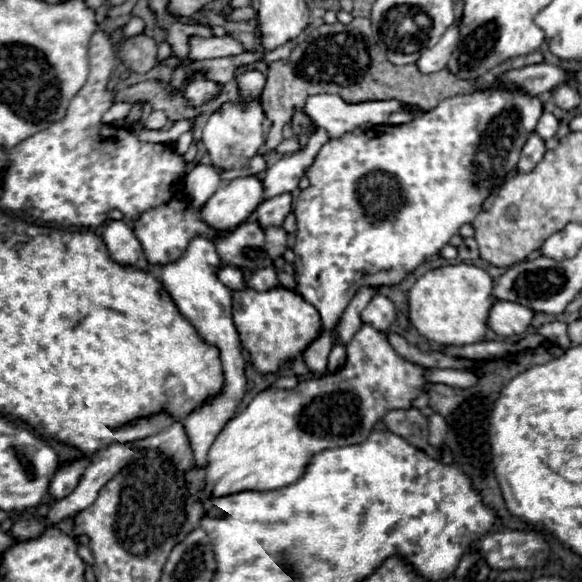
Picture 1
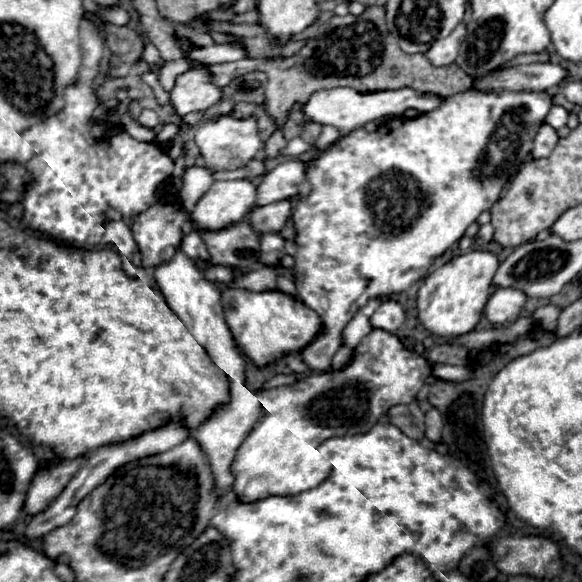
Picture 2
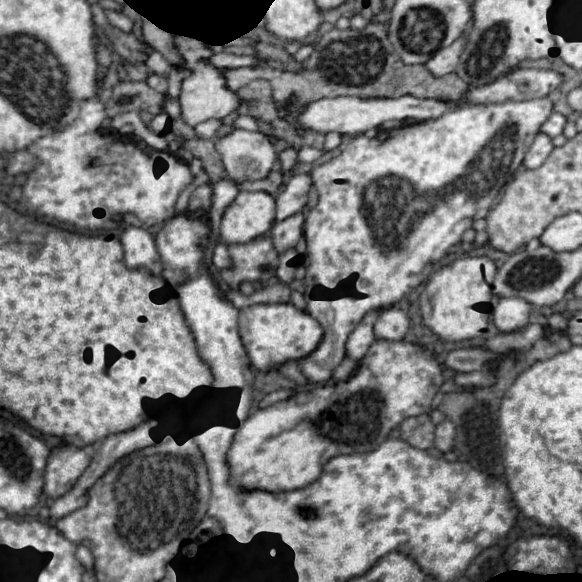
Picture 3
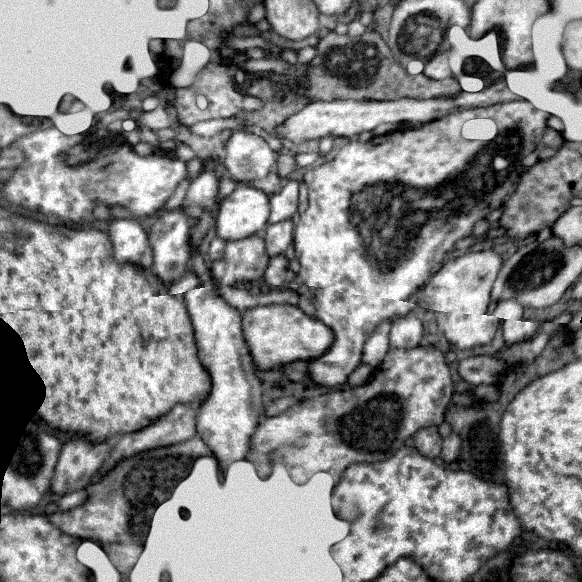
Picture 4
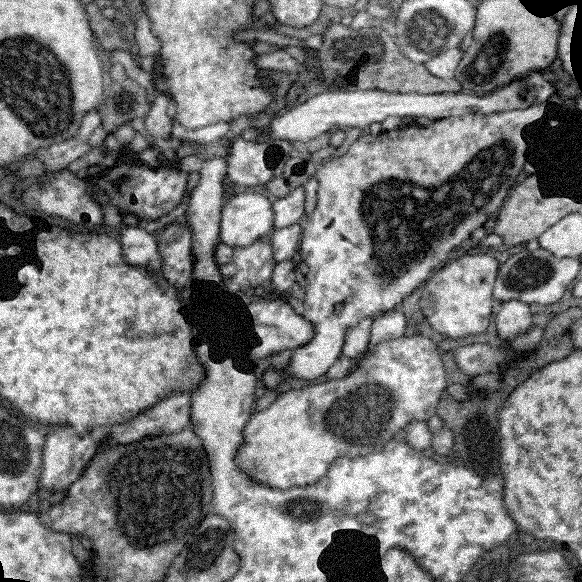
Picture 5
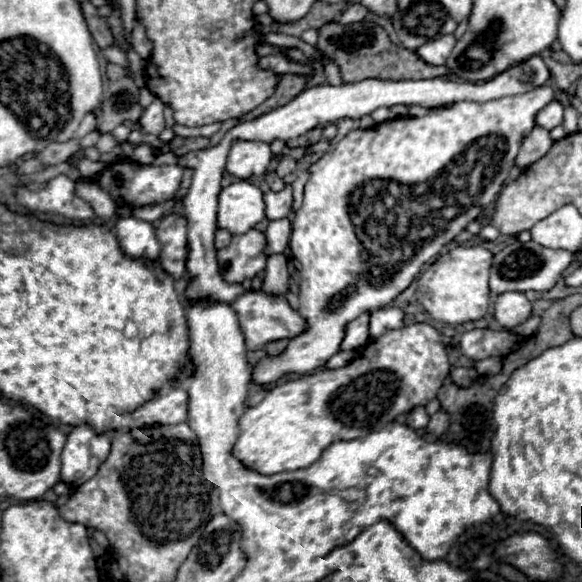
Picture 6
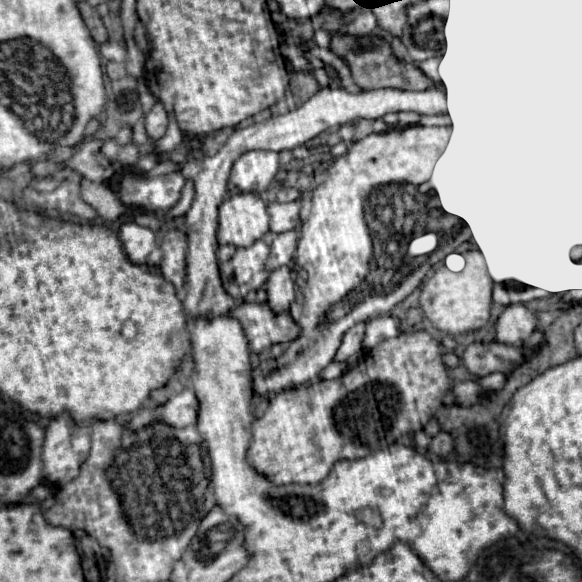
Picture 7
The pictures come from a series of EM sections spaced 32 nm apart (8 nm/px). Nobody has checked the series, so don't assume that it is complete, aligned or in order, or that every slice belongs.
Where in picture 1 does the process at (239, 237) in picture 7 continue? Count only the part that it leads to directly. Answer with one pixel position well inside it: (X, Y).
(231, 204)

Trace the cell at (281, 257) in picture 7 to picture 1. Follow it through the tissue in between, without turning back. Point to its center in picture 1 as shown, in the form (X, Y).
(272, 212)

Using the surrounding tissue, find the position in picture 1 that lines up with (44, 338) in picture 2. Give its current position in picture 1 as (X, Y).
(27, 327)

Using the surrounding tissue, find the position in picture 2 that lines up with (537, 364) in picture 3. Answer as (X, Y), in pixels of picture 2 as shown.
(519, 360)

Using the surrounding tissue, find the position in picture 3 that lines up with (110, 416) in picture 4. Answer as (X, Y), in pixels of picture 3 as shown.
(97, 415)

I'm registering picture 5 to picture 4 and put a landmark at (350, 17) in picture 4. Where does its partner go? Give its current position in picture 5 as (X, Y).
(355, 7)

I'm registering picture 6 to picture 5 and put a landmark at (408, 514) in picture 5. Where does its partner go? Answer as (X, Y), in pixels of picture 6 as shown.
(394, 491)

